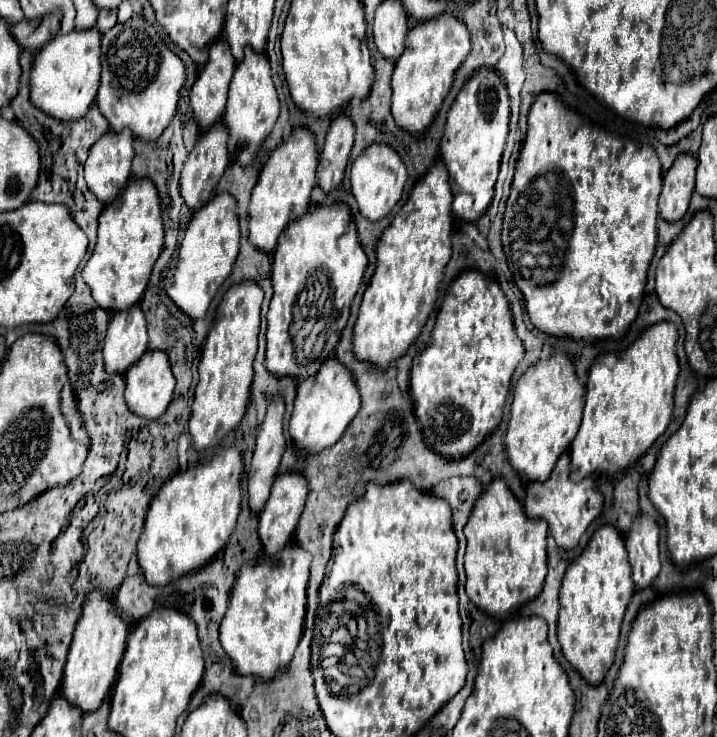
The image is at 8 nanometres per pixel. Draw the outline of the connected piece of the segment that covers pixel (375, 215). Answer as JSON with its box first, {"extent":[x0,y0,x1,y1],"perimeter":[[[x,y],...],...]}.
{"extent":[350,144,408,222],"perimeter":[[[372,144],[364,148],[364,152],[354,160],[350,170],[352,196],[358,202],[360,214],[364,214],[364,218],[368,218],[370,222],[378,222],[386,218],[392,212],[392,208],[398,204],[398,200],[402,198],[406,180],[408,180],[406,166],[402,158],[388,144]]]}

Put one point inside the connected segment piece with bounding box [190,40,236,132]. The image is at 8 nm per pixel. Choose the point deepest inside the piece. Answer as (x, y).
(208, 96)

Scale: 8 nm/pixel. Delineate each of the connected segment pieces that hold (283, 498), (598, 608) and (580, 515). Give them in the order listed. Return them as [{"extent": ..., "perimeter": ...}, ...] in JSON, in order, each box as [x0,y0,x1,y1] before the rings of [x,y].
[{"extent":[258,472,308,558],"perimeter":[[[286,472],[286,474],[276,476],[270,498],[268,498],[264,510],[258,516],[258,536],[260,536],[266,558],[272,558],[278,550],[282,550],[292,540],[296,524],[300,520],[300,514],[304,510],[306,494],[308,494],[308,482],[302,478],[302,474]]]},{"extent":[560,524,634,686],"perimeter":[[[606,524],[594,532],[584,552],[568,566],[560,590],[560,648],[572,668],[592,686],[600,684],[614,664],[620,640],[620,624],[634,588],[628,554],[624,550],[624,536],[614,526]]]},{"extent":[524,454,602,550],"perimeter":[[[562,454],[546,482],[532,482],[528,486],[524,504],[526,504],[526,516],[546,520],[556,544],[560,548],[568,550],[568,548],[578,546],[578,542],[580,542],[582,534],[586,532],[586,528],[590,526],[590,522],[600,514],[602,494],[600,494],[600,490],[594,488],[592,478],[584,478],[578,484],[574,484],[570,480],[570,458],[568,458],[568,454]]]}]

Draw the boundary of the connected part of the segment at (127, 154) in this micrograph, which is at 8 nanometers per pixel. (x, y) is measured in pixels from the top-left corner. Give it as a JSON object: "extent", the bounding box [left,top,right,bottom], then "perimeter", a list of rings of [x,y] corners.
{"extent":[84,128,134,204],"perimeter":[[[124,128],[122,132],[106,132],[96,142],[96,146],[90,148],[88,160],[84,164],[84,178],[86,178],[90,192],[102,204],[112,202],[120,194],[120,190],[124,190],[124,186],[130,178],[130,164],[132,164],[132,158],[134,158],[134,146],[132,144],[134,144],[134,134],[132,134],[132,130]]]}

